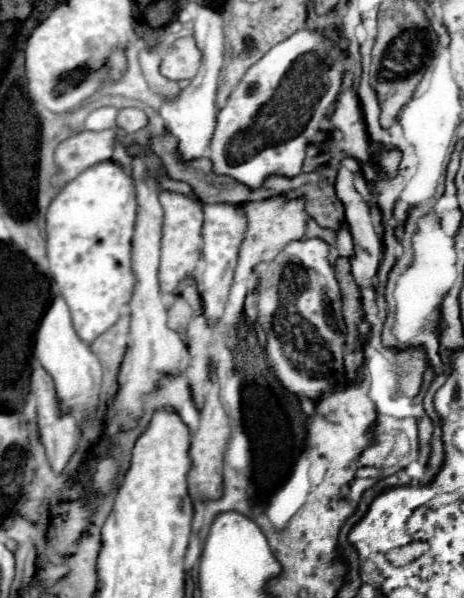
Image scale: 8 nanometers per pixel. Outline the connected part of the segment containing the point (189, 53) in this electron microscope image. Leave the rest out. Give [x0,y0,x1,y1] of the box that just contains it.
[162,38,200,80]

